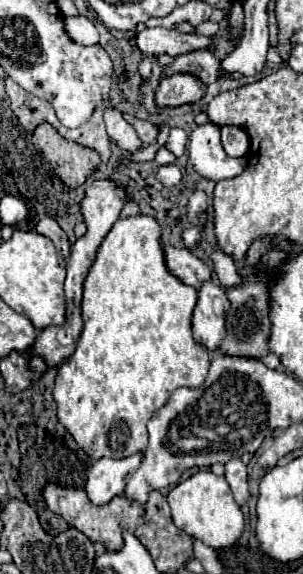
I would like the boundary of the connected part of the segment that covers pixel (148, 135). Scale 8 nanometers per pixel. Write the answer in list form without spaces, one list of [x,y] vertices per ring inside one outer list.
[[[124,113],[123,117],[135,128],[144,146],[156,142],[159,134],[159,128],[156,125],[148,120],[137,119],[128,113]]]

